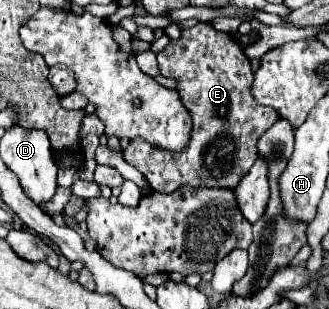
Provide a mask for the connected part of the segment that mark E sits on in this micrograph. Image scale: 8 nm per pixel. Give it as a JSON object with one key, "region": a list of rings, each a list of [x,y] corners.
{"region":[[[198,22],[194,28],[182,30],[182,36],[178,40],[170,40],[170,44],[158,52],[158,66],[160,74],[168,78],[178,80],[178,92],[182,96],[184,106],[190,110],[194,128],[192,128],[192,140],[186,150],[172,154],[168,150],[160,150],[150,146],[148,142],[136,138],[130,140],[130,146],[124,148],[124,160],[138,168],[150,182],[150,186],[156,192],[170,194],[178,190],[180,186],[208,186],[208,188],[236,188],[238,182],[248,174],[254,160],[258,158],[258,138],[280,118],[274,108],[260,106],[254,102],[250,94],[252,84],[252,68],[250,60],[246,58],[240,44],[232,38],[232,34],[216,30],[212,22]]]}

